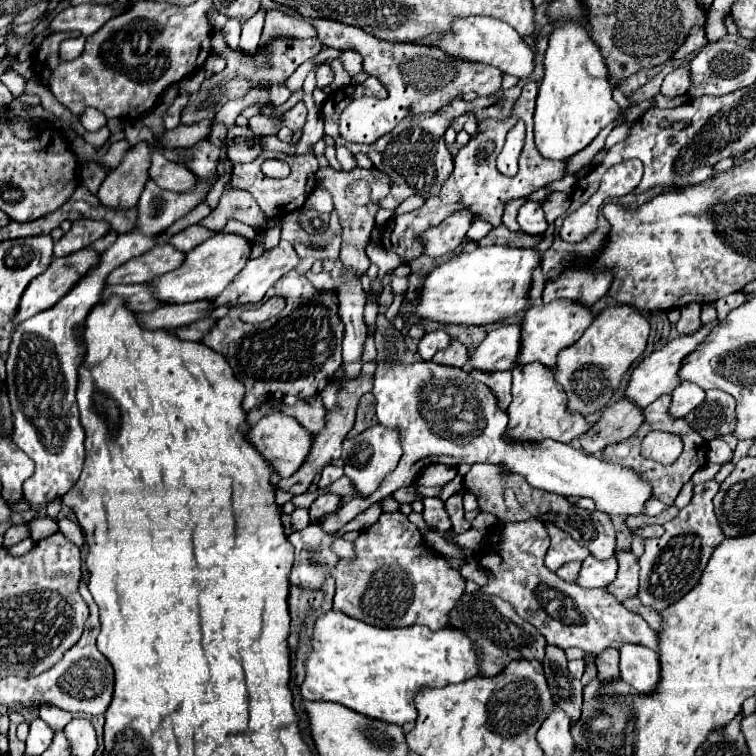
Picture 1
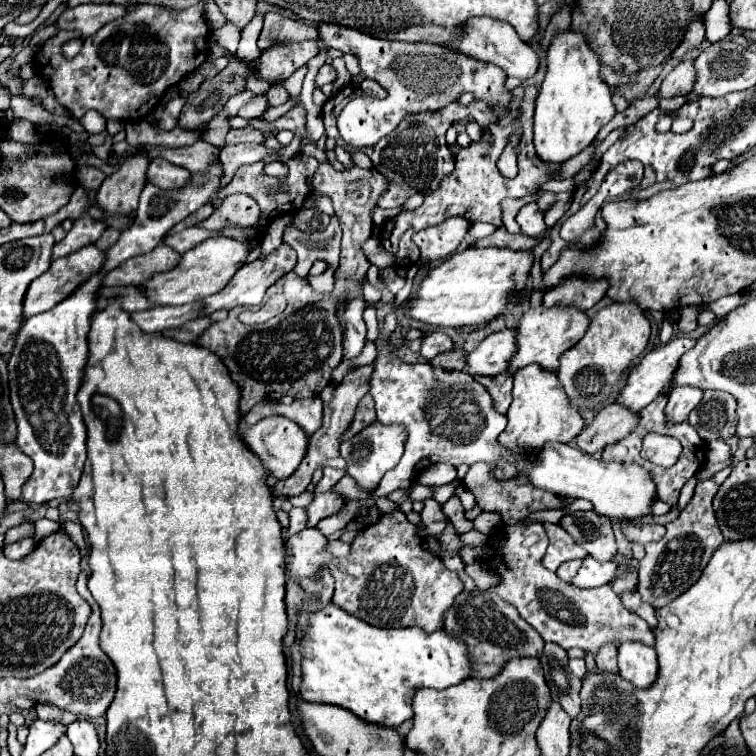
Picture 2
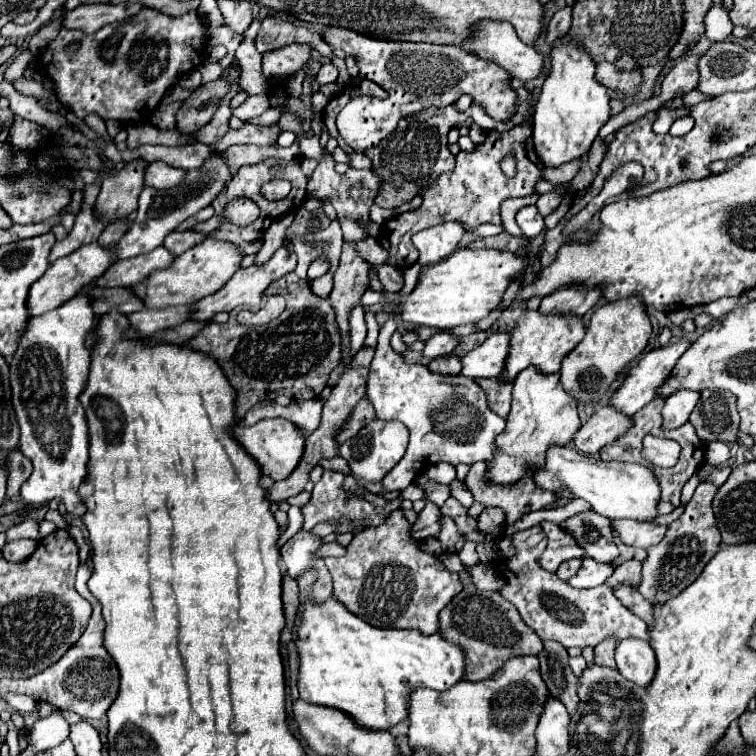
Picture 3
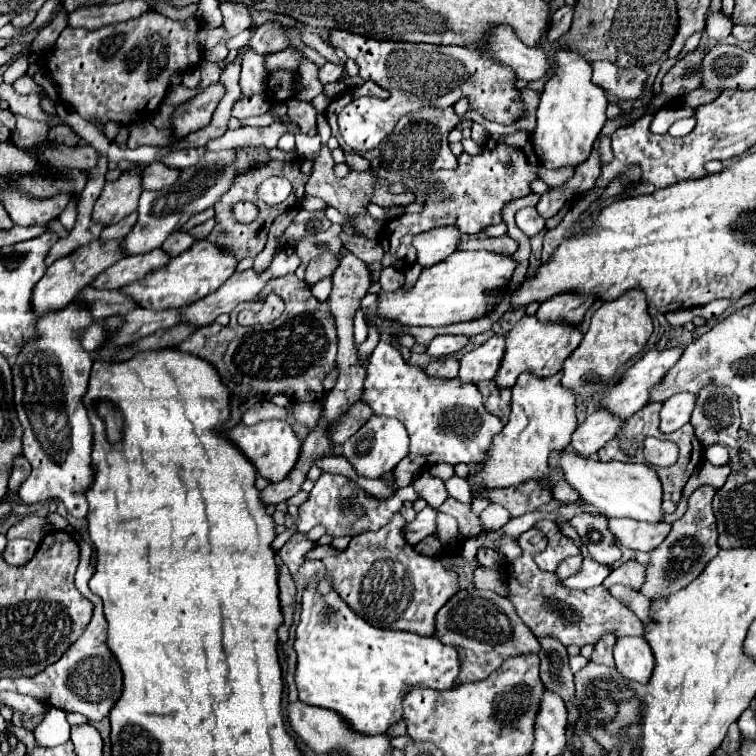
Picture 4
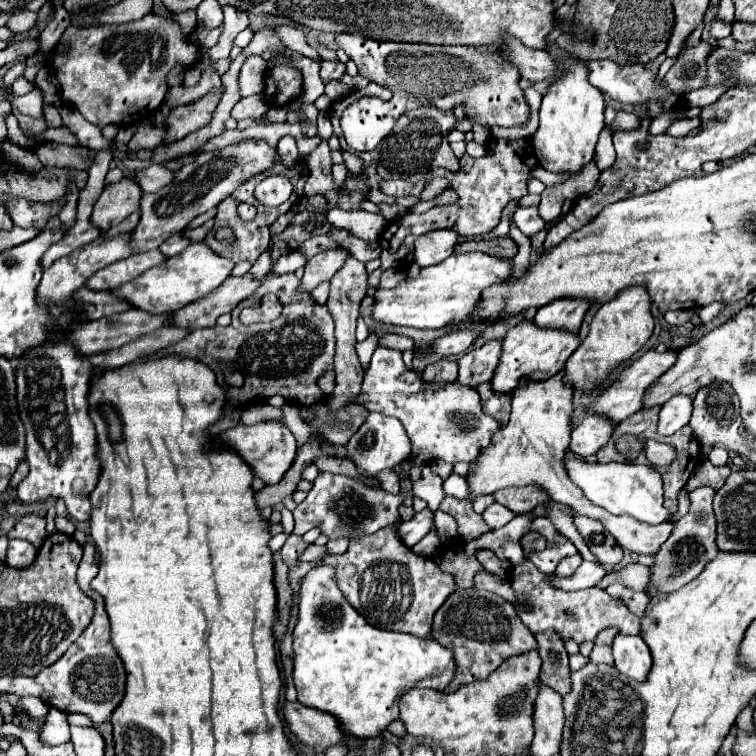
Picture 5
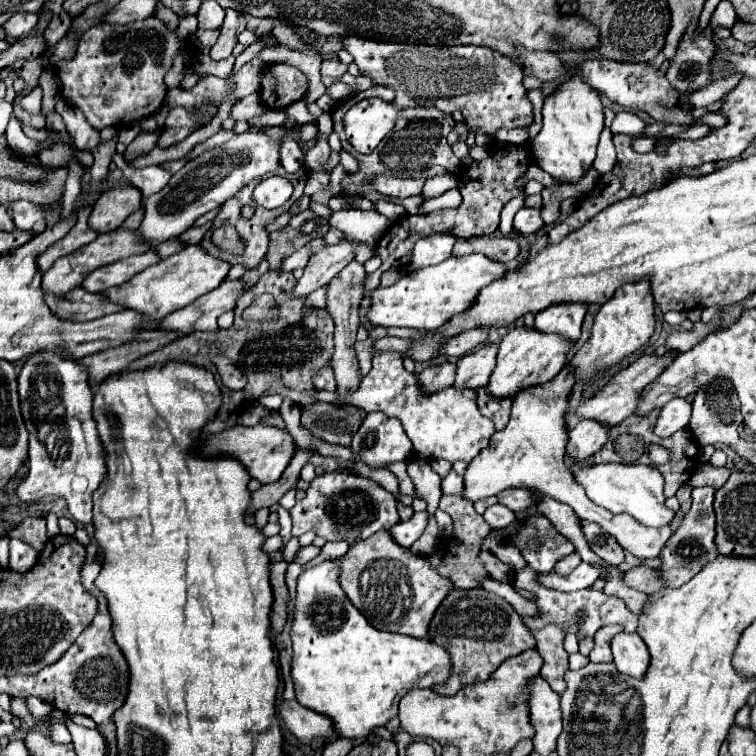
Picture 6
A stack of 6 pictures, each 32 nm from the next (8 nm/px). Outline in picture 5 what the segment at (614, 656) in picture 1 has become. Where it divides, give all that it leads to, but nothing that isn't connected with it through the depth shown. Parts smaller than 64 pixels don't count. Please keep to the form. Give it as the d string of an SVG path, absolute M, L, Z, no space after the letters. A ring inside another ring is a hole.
M614 628L600 632L600 636L596 638L596 644L594 644L594 650L590 654L590 662L604 662L604 664L614 666L614 660L612 660L612 642L614 642L616 634L618 632Z

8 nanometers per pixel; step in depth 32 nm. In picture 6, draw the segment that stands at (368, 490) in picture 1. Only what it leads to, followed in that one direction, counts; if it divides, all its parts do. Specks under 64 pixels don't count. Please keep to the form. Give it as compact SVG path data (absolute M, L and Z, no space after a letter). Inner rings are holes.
M372 412L354 434L350 450L356 454L358 462L364 462L372 470L380 470L398 460L408 460L412 454L412 442L400 420Z

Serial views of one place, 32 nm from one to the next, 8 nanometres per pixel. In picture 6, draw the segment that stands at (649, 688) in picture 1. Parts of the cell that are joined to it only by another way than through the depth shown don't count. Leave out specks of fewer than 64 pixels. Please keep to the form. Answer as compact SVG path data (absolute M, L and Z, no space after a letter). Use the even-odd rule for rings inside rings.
M616 634L612 638L612 654L618 672L638 680L644 678L644 672L650 666L650 654L638 634Z

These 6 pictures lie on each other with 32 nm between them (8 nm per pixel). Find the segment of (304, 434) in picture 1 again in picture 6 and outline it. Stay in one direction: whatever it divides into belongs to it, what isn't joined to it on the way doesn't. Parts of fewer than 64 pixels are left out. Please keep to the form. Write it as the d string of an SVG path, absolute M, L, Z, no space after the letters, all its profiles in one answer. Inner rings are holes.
M256 424L256 426L234 426L220 434L210 434L202 442L204 456L218 456L230 454L236 456L250 472L252 478L258 478L262 484L274 484L280 480L282 472L290 464L296 452L296 442L286 428L270 426L270 424Z

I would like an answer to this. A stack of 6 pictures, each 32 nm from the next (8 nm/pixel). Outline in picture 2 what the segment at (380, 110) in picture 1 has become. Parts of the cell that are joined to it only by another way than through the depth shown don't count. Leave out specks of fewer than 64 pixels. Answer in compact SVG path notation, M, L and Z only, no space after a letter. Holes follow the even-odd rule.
M316 24L320 40L328 48L338 48L342 52L358 54L360 68L366 78L380 82L388 98L378 100L378 110L374 118L352 118L352 106L346 106L338 116L338 130L346 144L370 146L380 138L390 134L406 114L434 112L444 108L448 102L460 98L464 92L472 92L476 98L486 100L498 114L506 112L510 102L510 92L504 88L506 72L494 64L484 64L478 60L468 60L468 56L456 56L448 48L438 44L410 44L410 42L388 42L368 36L356 28L346 28L340 24Z

